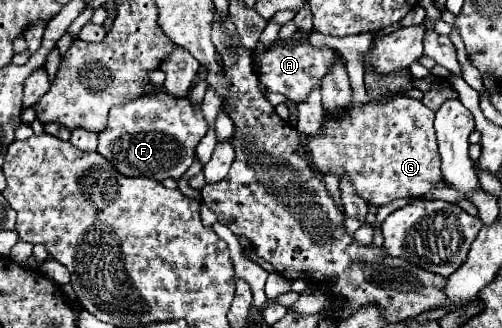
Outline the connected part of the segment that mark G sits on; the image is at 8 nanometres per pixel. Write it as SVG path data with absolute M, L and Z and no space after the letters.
M383 93L365 103L351 101L351 105L339 113L325 113L323 129L319 135L307 135L303 149L313 169L323 177L347 177L355 193L367 205L375 207L397 199L423 197L443 183L433 111L419 99L403 93Z

